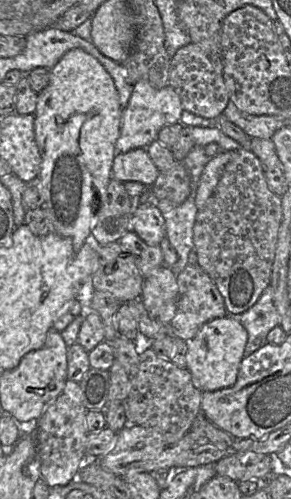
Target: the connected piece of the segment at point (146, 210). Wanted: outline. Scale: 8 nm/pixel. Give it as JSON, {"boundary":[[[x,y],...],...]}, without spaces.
{"boundary":[[[155,202],[135,206],[130,219],[130,229],[146,244],[160,244],[165,238],[165,220]]]}

